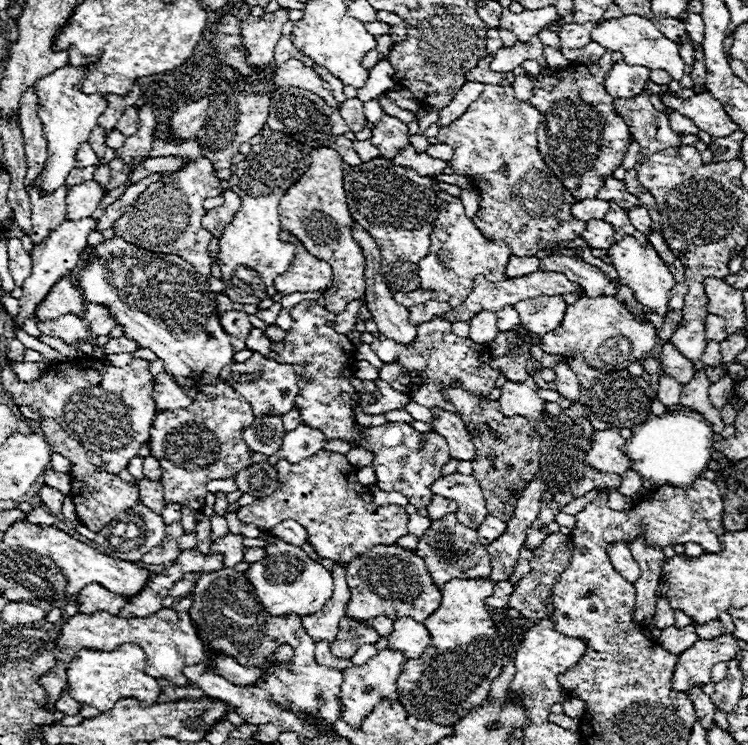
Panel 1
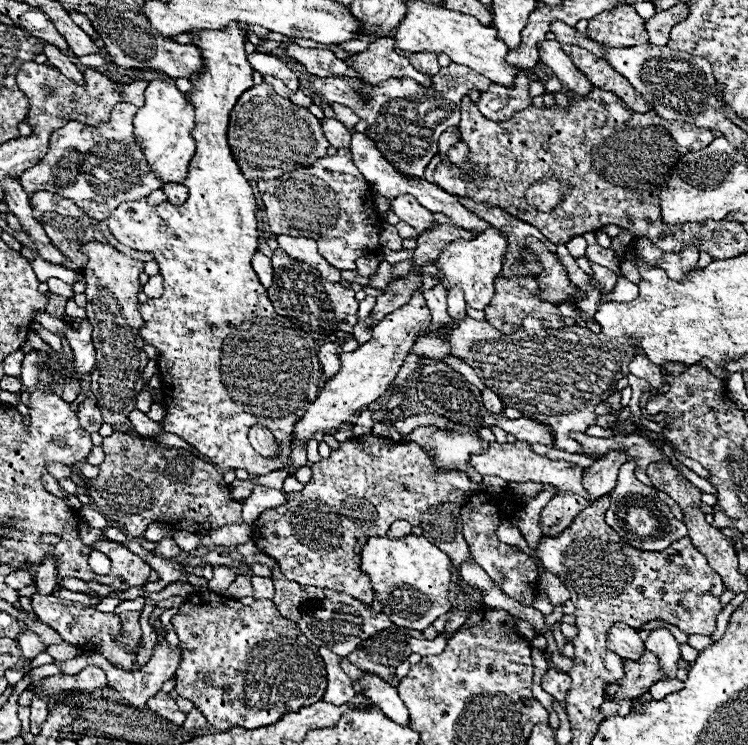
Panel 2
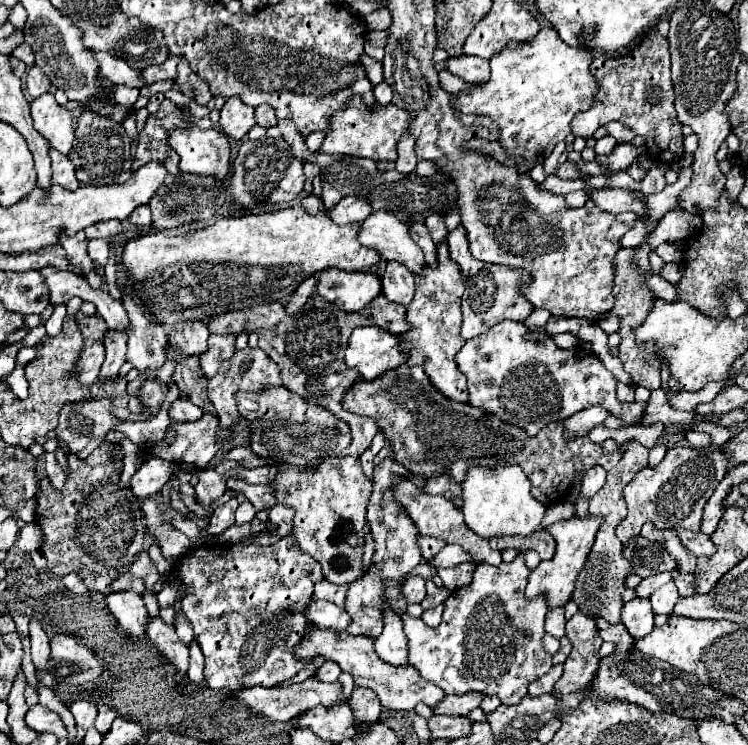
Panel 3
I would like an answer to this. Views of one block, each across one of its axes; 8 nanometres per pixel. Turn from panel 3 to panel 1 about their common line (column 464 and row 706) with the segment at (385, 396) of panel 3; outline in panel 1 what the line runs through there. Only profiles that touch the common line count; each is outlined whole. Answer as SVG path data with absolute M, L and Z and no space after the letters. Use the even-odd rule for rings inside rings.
M488 578L450 580L442 588L440 608L424 620L432 636L432 644L416 660L408 660L396 682L400 704L408 714L432 720L436 724L454 726L470 708L488 698L490 684L504 668L504 648L496 634L494 622L486 610L486 598L492 596L494 584ZM438 662L438 664L436 664ZM452 670L452 672L448 672ZM440 692L440 694L436 694Z

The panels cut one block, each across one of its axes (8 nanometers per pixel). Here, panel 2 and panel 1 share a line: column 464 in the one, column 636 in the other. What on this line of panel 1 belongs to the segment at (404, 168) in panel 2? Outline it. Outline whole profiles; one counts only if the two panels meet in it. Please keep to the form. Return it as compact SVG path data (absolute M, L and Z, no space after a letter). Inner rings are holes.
M624 62L614 64L606 76L606 92L612 98L634 98L642 94L648 76L650 76L648 68L628 66Z

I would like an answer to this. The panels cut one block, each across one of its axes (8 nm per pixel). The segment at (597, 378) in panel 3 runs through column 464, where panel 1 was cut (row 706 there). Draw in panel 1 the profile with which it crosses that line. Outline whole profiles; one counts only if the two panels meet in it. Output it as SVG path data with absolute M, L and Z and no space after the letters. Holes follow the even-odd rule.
M380 650L374 658L370 658L366 664L362 666L352 666L348 670L344 670L344 680L340 686L340 700L344 704L344 712L342 718L352 726L352 728L360 728L362 720L372 712L372 708L382 700L396 700L398 702L398 688L396 688L396 680L402 672L404 666L404 658L400 652L396 650Z

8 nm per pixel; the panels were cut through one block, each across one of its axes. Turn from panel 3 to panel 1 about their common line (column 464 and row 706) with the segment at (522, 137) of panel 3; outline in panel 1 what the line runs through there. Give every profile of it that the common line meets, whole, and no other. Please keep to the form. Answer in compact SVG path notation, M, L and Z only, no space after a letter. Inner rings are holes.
M122 644L110 652L96 652L96 650L80 650L72 662L68 664L66 684L72 698L80 704L88 704L106 712L114 706L114 702L122 698L136 698L142 706L150 706L158 700L160 686L156 678L144 672L146 654L136 644Z

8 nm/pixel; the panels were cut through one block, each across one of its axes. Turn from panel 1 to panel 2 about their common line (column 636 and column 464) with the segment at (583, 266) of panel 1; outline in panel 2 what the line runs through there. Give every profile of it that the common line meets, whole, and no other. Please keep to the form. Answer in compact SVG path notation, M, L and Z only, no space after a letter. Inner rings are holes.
M452 288L448 292L448 314L452 320L464 320L466 318L466 302L460 288Z

